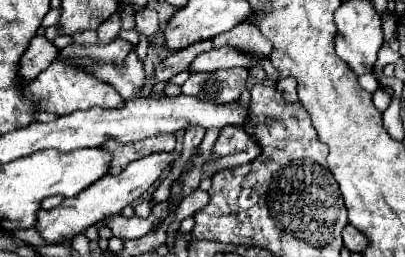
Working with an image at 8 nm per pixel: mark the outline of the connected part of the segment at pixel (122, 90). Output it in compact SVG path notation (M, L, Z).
M136 45L134 49L128 53L128 59L124 63L124 67L114 67L114 65L106 65L106 63L96 63L90 59L72 59L70 63L74 65L82 65L88 71L92 71L96 77L100 77L102 81L108 81L126 101L130 99L138 99L142 93L142 87L146 83L144 77L144 67L142 61L136 55Z

